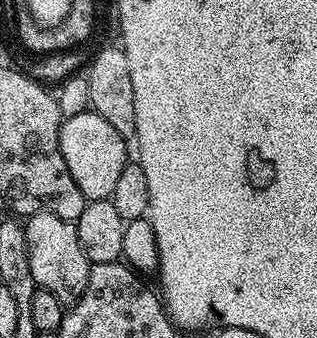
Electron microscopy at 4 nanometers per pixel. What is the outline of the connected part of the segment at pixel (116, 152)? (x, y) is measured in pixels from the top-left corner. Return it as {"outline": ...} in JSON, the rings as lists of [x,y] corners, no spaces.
{"outline":[[[91,108],[61,121],[62,160],[66,160],[66,168],[70,168],[70,176],[74,176],[74,184],[82,188],[85,199],[93,202],[111,199],[118,176],[122,176],[122,168],[130,162],[128,146],[126,139],[118,136],[113,126],[107,120],[102,120],[102,116],[98,116]]]}

